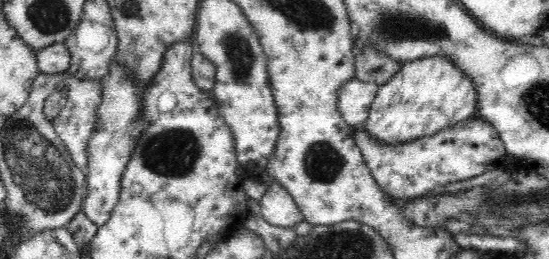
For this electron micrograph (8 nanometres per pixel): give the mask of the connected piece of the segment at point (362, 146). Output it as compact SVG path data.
M481 117L467 119L453 127L441 129L431 137L422 137L421 140L409 144L381 144L366 132L364 123L354 127L356 145L362 152L371 175L383 192L394 199L422 197L442 185L493 171L508 159L505 145L497 130Z

